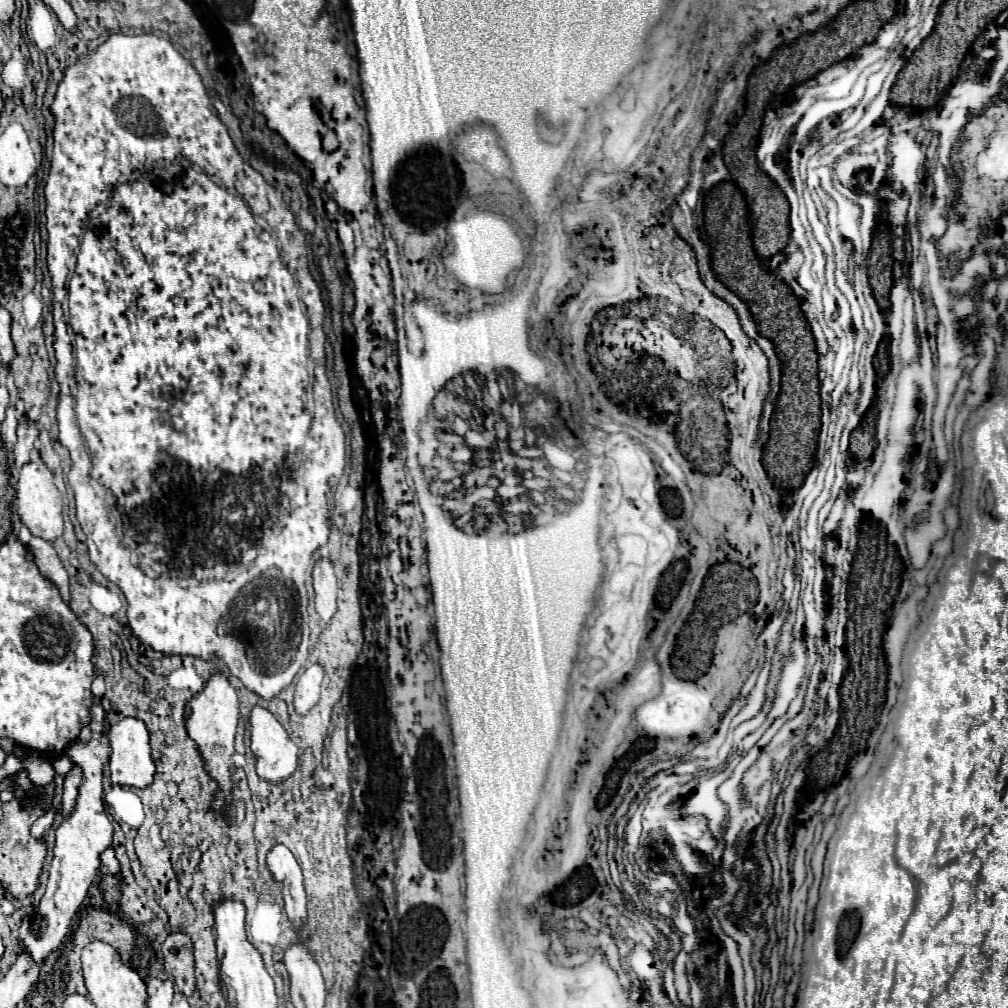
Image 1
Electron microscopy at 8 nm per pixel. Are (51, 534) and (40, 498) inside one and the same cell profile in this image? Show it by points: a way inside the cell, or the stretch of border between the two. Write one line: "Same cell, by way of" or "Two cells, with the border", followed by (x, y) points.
Same cell, by way of (44, 520)

